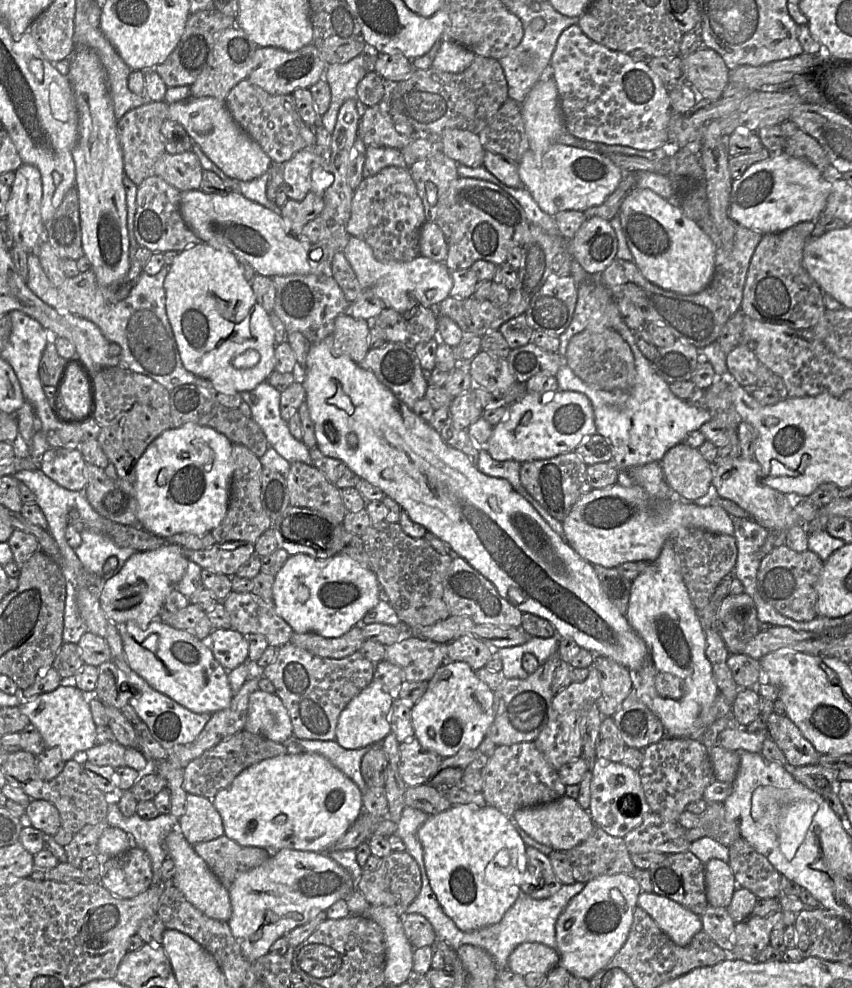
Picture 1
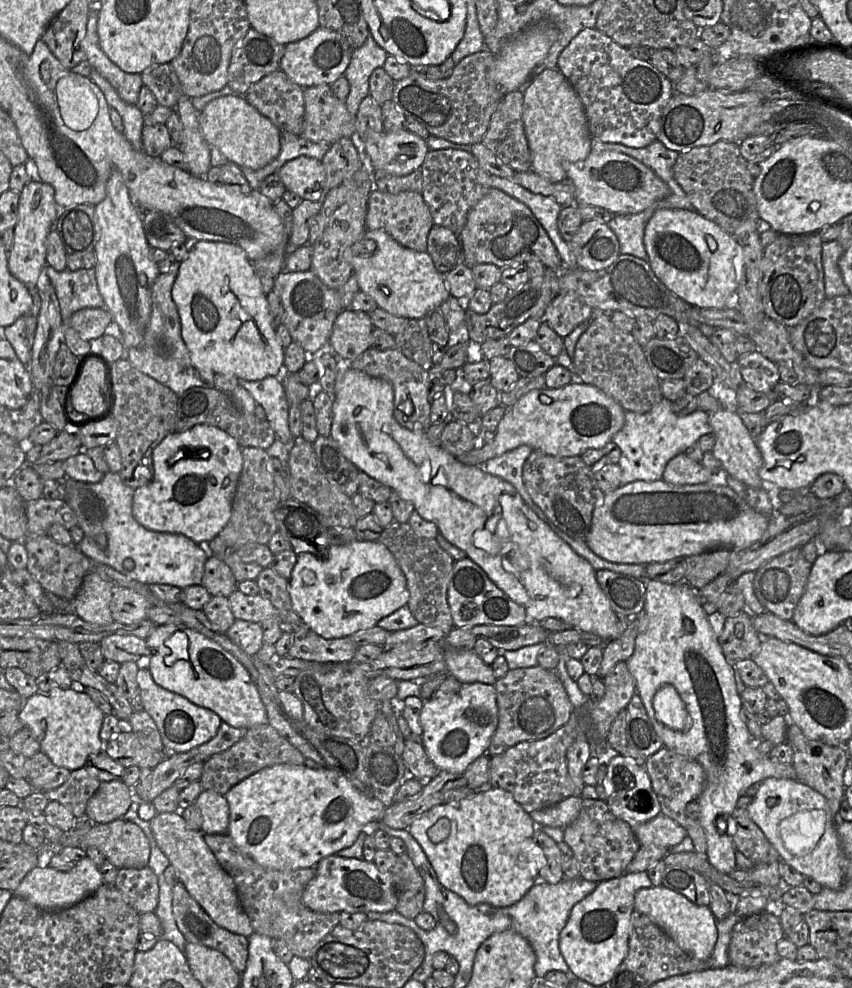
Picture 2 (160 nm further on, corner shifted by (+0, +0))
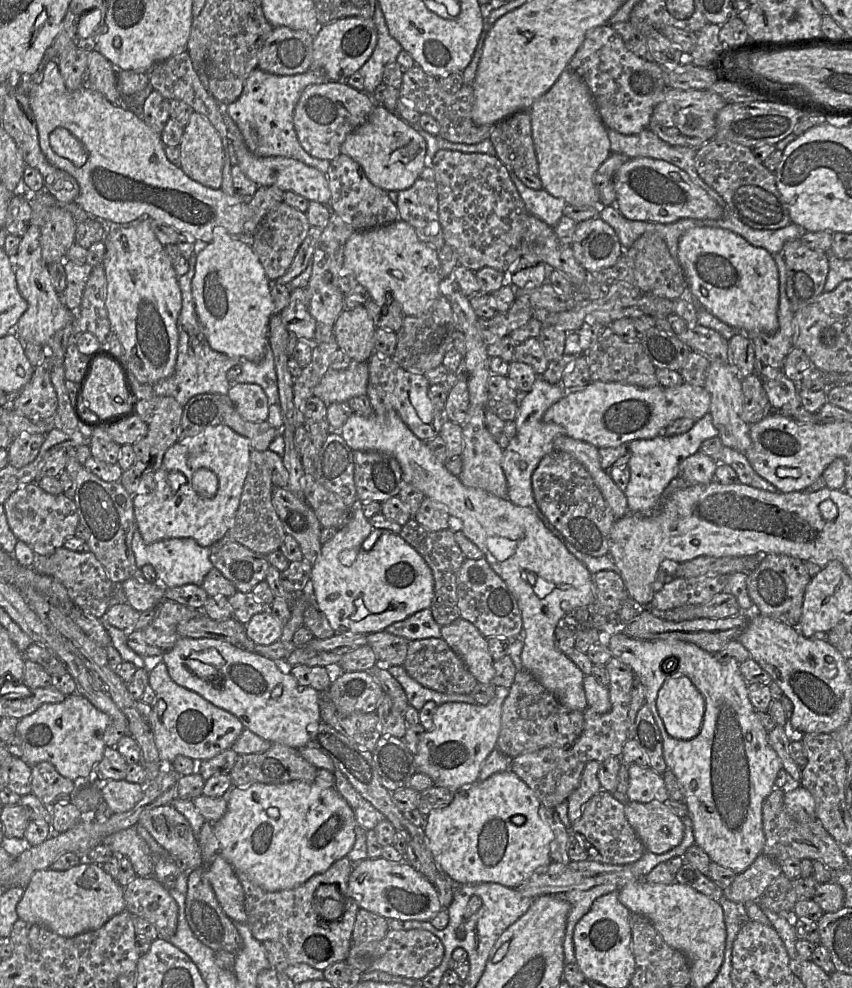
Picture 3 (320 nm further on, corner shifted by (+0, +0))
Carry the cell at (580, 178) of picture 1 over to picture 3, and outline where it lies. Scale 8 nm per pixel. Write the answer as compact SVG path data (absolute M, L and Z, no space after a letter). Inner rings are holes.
M630 158L614 173L613 184L615 206L629 220L673 223L683 218L719 219L726 214L724 205L692 182L685 171L663 160Z

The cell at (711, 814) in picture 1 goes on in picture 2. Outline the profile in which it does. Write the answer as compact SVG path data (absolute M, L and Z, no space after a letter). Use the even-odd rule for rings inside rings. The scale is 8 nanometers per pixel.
M741 796L731 815L718 817L728 821L727 834L732 836L736 849L754 864L780 862L776 849L748 815L748 806L754 796Z

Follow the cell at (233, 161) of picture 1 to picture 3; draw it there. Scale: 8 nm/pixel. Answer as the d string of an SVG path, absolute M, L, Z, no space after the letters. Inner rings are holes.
M52 59L45 65L42 80L32 87L29 99L42 152L53 166L75 178L79 194L74 202L87 213L116 224L155 220L206 243L220 234L254 235L261 224L259 217L250 209L249 200L229 196L222 189L204 186L189 178L179 165L172 164L164 152L161 135L132 110L114 105L102 93L87 86L69 90L57 60Z

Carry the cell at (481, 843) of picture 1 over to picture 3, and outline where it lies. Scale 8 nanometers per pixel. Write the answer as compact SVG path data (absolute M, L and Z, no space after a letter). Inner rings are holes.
M508 769L456 792L450 804L427 814L424 832L436 863L453 881L461 884L493 882L517 888L552 862L552 833L540 816L540 807L541 802L535 793L517 774Z

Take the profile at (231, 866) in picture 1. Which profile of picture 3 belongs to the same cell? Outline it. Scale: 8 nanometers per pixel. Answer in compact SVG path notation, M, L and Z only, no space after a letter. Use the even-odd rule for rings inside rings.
M347 857L334 862L328 870L310 877L300 886L288 890L267 891L243 872L236 872L245 894L245 909L253 936L260 942L281 943L290 965L307 964L324 971L334 963L345 961L352 946L352 932L360 909L351 897L348 882L354 866ZM321 884L333 884L343 896L344 913L335 921L326 921L315 909L314 893Z

